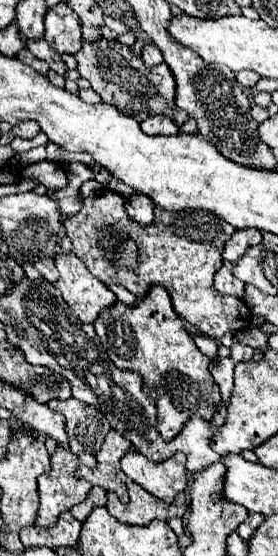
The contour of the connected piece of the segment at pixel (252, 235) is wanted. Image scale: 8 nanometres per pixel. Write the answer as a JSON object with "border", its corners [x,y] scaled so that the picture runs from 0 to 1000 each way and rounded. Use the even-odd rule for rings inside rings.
{"border":[[[878,410],[878,414],[849,414],[806,439],[806,453],[799,464],[849,471],[856,464],[871,464],[885,457],[885,450],[914,439],[942,435],[942,421],[914,410]]]}

